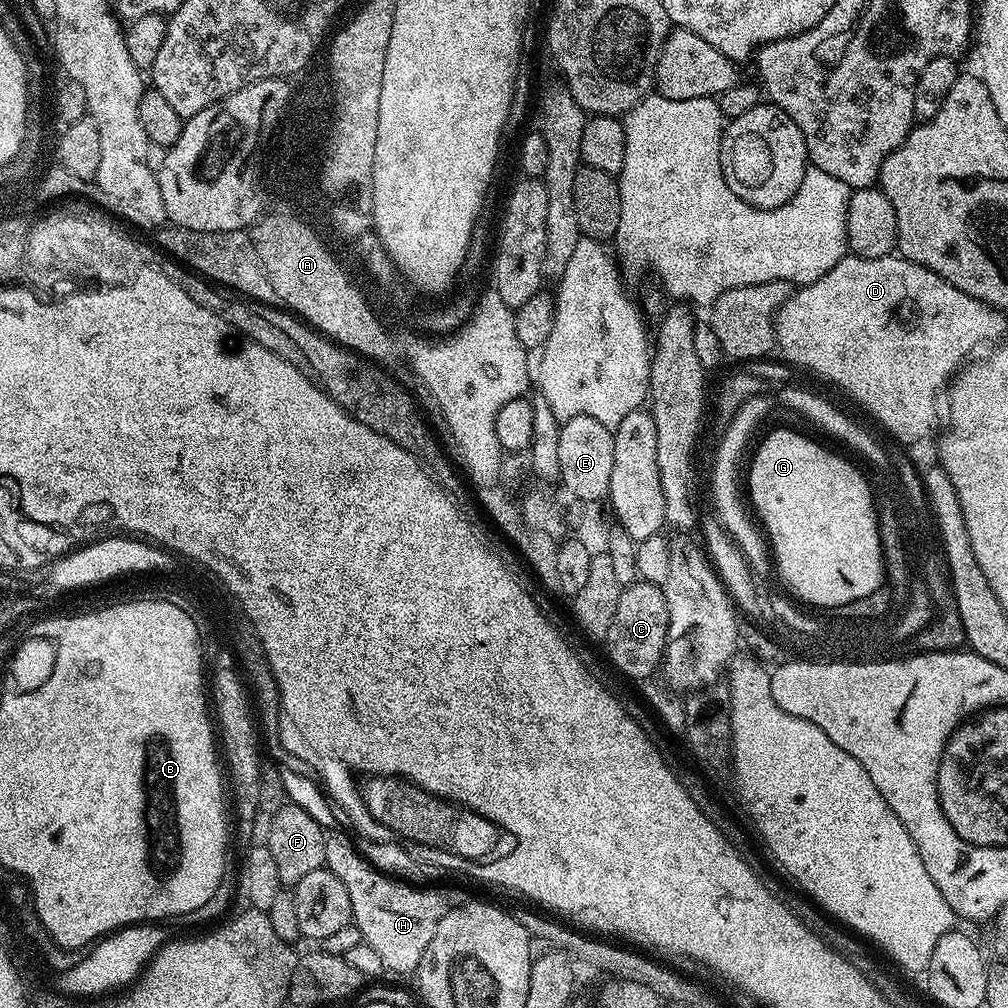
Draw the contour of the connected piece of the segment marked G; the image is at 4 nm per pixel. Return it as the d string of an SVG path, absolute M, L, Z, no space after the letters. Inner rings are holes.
M776 428L757 446L752 456L752 469L746 472L746 492L752 495L763 531L766 536L768 531L772 539L772 552L776 555L776 568L781 578L805 605L842 607L881 587L886 565L881 553L872 489L870 481L850 461L835 456L830 449L800 432Z

